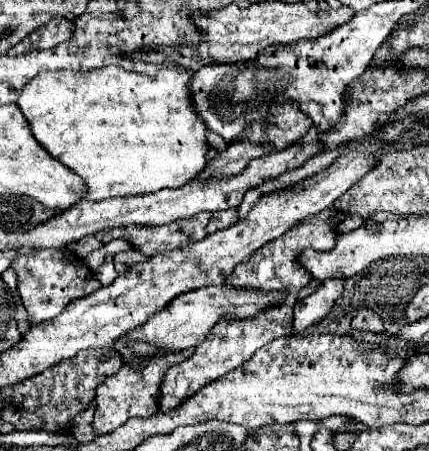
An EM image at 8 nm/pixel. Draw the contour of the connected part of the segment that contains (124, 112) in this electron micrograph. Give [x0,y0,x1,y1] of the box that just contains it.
[16,66,210,200]

